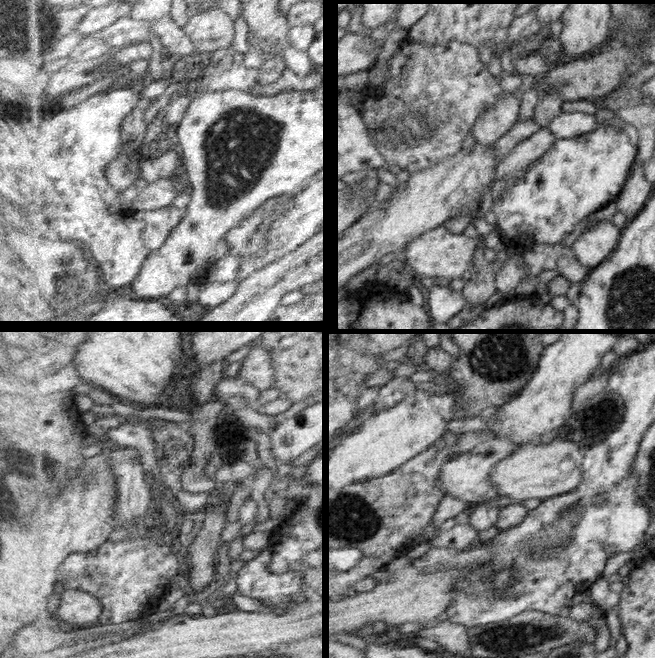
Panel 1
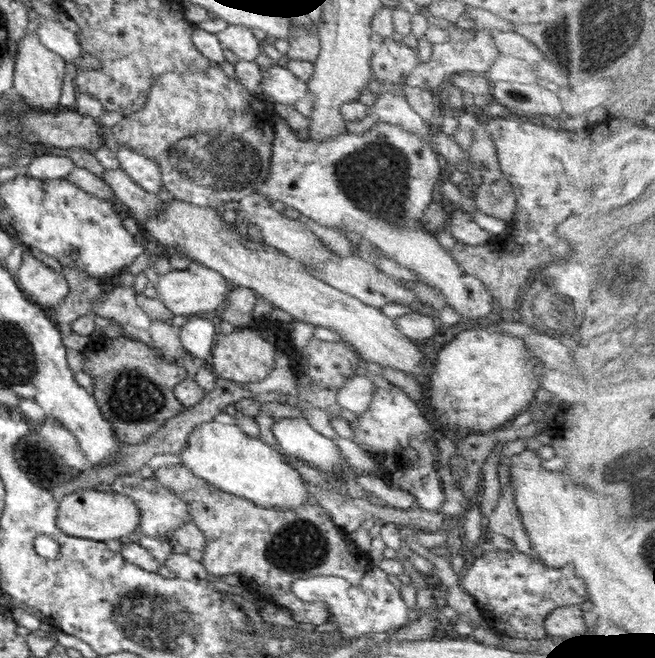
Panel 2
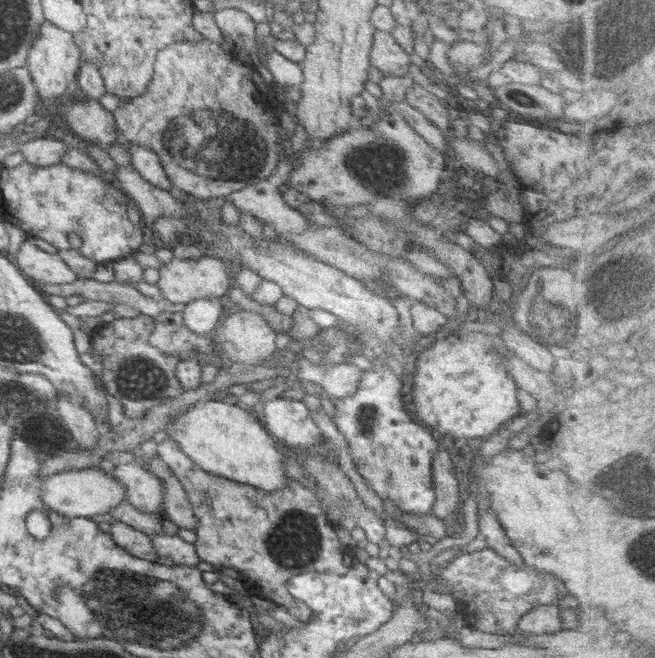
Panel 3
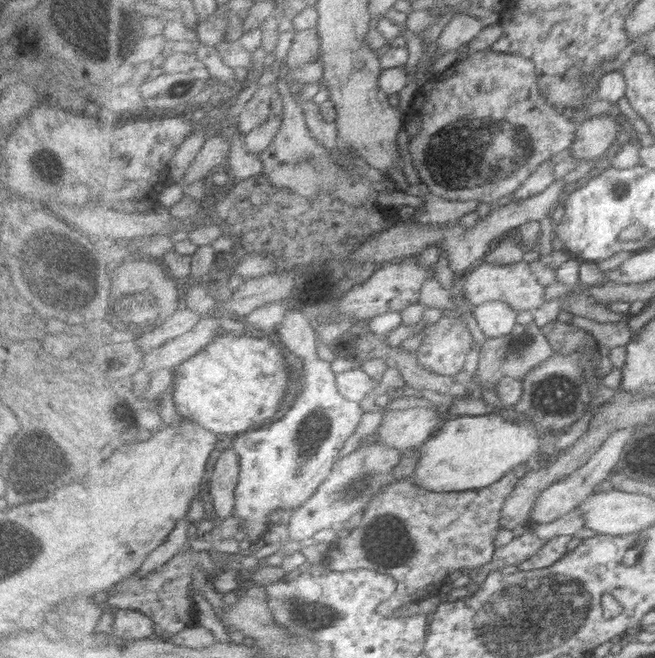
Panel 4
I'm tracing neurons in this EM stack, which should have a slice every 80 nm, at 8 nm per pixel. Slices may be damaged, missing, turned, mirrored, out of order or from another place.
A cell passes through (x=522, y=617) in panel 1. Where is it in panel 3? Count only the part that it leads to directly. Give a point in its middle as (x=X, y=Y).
(x=28, y=651)

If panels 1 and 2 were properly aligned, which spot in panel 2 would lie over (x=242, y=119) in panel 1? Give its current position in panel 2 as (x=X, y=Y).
(x=372, y=154)

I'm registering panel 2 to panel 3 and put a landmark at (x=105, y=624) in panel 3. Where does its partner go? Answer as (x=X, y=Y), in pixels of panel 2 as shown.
(x=125, y=641)

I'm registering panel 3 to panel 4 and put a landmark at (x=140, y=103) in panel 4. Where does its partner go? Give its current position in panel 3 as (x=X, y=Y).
(x=557, y=113)

